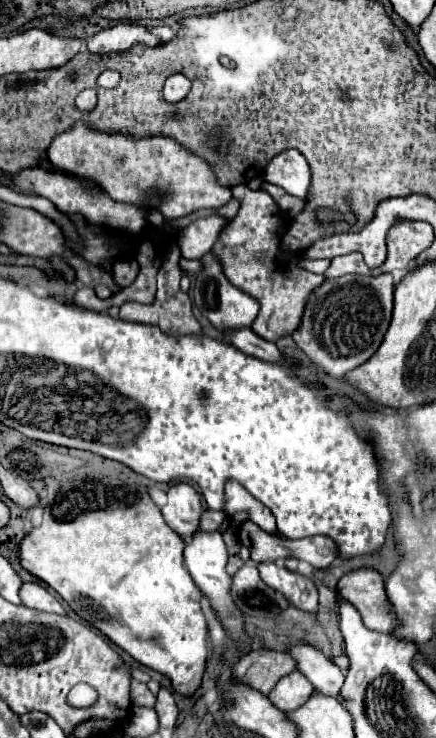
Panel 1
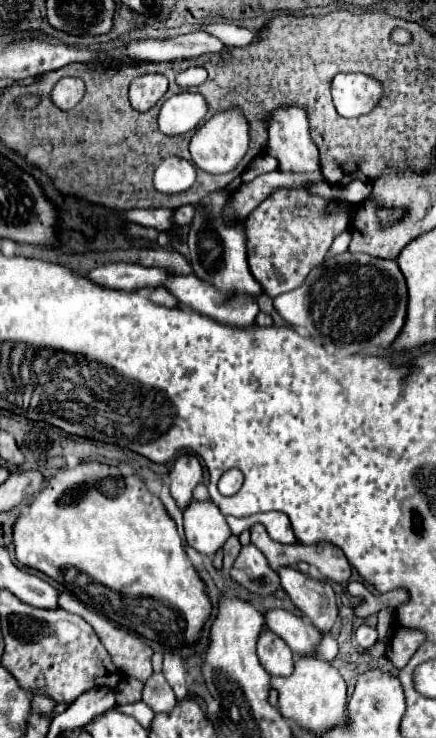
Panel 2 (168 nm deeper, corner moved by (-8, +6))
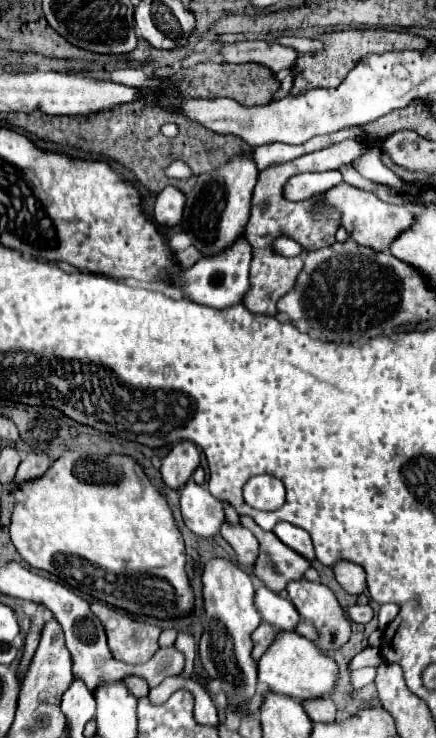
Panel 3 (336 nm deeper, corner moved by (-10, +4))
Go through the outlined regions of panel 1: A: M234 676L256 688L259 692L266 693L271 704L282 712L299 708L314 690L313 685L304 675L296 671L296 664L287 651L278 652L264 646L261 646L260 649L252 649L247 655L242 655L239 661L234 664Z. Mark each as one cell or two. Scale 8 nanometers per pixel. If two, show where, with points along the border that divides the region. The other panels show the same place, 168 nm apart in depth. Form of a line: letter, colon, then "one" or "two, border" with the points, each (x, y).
A: two, border (295, 671), (293, 670), (285, 675), (268, 694)

